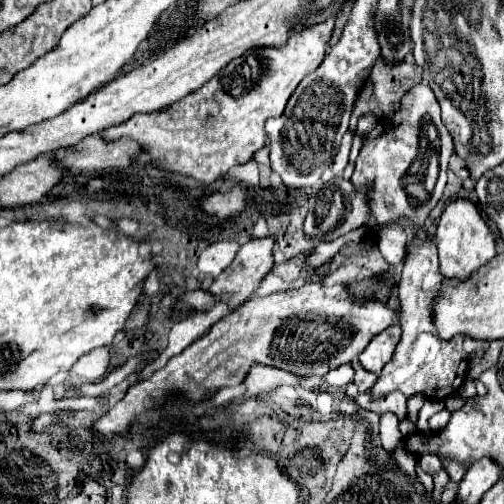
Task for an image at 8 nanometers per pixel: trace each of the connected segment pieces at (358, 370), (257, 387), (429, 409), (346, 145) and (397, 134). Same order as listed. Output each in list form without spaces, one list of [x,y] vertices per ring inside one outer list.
[[[353,361],[351,365],[353,365],[353,369],[355,369],[355,385],[359,387],[359,393],[367,393],[367,391],[373,387],[377,375],[365,371],[359,361]]]
[[[255,365],[255,367],[251,367],[251,371],[247,373],[247,377],[243,381],[245,393],[241,399],[271,395],[281,385],[293,385],[295,387],[301,381],[305,381],[305,377],[299,377],[291,371],[283,371],[283,369],[275,369],[275,367],[267,367],[267,365]]]
[[[427,399],[421,408],[421,411],[419,412],[419,423],[417,423],[417,431],[419,431],[419,433],[427,433],[427,435],[429,435],[429,433],[431,433],[431,429],[429,429],[428,420],[435,413],[440,412],[445,407],[445,401]]]
[[[347,131],[347,133],[343,135],[343,143],[341,143],[339,155],[335,157],[335,161],[333,161],[333,165],[331,165],[333,175],[341,175],[341,173],[343,173],[343,169],[347,167],[347,163],[349,163],[349,149],[351,149],[351,141],[353,141],[353,135]]]
[[[419,83],[403,97],[399,111],[381,119],[377,127],[363,137],[351,183],[367,195],[369,209],[379,223],[405,217],[413,227],[423,227],[429,211],[443,195],[451,155],[453,141],[441,121],[439,101],[427,83]]]

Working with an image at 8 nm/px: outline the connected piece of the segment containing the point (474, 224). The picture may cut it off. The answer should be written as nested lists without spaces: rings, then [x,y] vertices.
[[[453,199],[447,203],[435,233],[437,249],[439,249],[439,263],[441,273],[445,277],[457,277],[457,279],[469,279],[481,265],[489,263],[495,257],[495,237],[487,223],[481,219],[477,207],[469,199]]]

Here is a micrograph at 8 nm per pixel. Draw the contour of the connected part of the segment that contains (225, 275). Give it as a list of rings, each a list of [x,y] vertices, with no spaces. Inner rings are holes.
[[[251,237],[247,243],[243,243],[233,263],[221,271],[221,275],[209,287],[211,295],[219,297],[231,309],[249,299],[253,289],[273,267],[273,243],[273,237]]]

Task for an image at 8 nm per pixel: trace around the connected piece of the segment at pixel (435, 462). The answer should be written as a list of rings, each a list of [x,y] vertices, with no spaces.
[[[423,455],[423,457],[419,459],[419,465],[421,465],[421,467],[423,467],[423,471],[425,471],[425,473],[429,473],[431,477],[443,469],[443,463],[439,461],[439,457],[437,457],[437,455]]]

